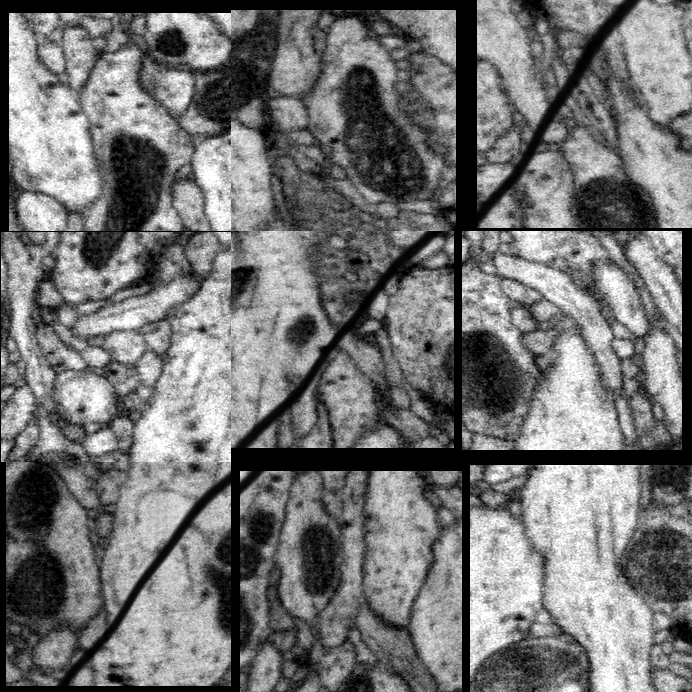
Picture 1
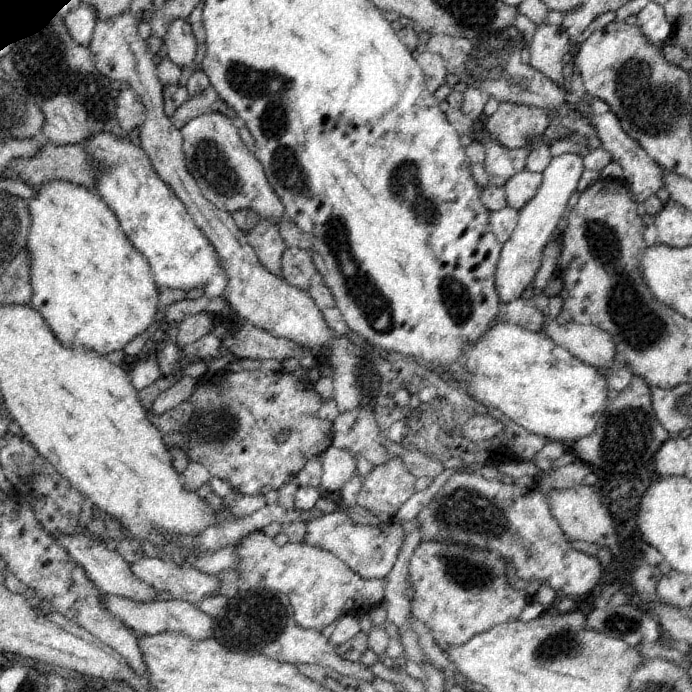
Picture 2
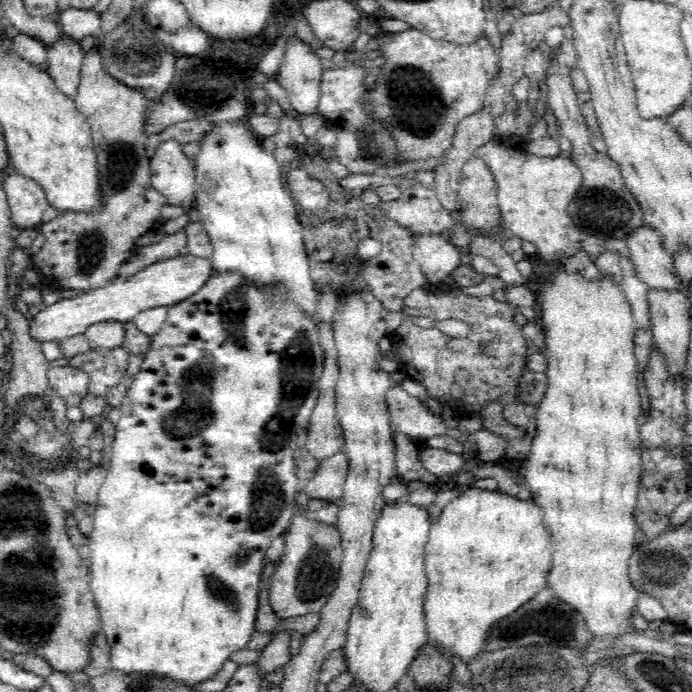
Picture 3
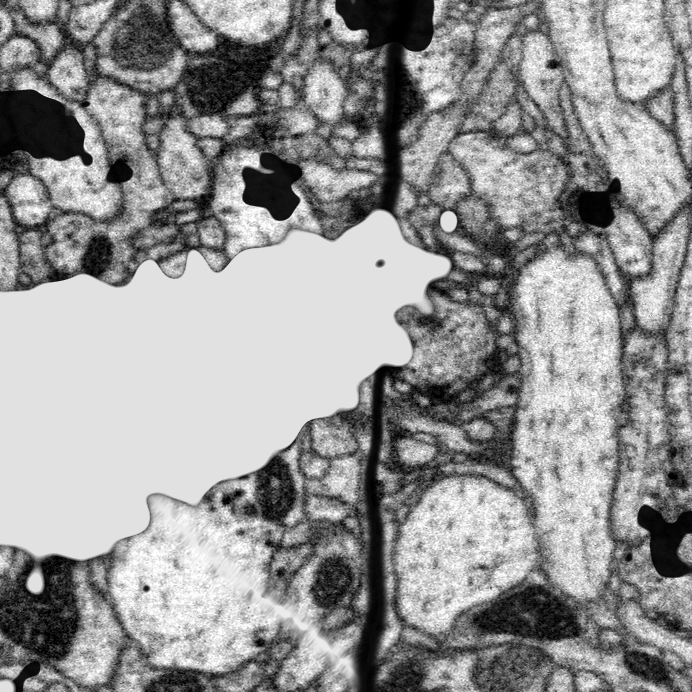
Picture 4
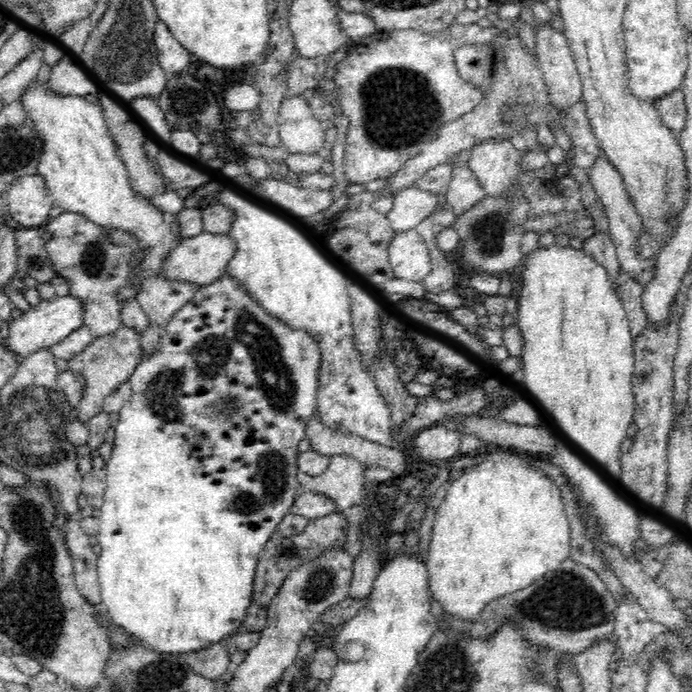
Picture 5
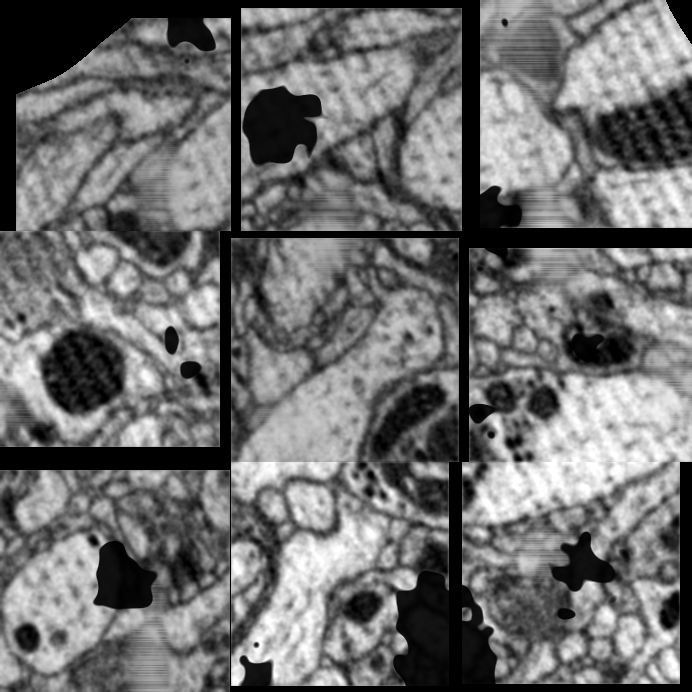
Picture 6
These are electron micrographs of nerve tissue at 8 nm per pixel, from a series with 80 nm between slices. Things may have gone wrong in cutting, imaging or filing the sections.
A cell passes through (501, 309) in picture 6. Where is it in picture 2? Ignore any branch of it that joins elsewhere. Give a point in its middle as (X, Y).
(269, 246)

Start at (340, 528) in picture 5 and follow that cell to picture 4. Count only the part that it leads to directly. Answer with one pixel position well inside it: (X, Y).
(287, 561)

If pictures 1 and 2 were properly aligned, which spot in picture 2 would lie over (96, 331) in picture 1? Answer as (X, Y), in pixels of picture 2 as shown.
(552, 180)

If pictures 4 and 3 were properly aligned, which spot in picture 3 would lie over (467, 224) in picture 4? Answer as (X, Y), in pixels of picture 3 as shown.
(491, 229)

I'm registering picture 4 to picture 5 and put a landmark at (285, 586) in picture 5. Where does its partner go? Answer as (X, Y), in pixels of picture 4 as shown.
(296, 591)

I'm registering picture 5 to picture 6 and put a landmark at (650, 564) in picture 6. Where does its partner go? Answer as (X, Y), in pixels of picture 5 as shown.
(22, 553)

